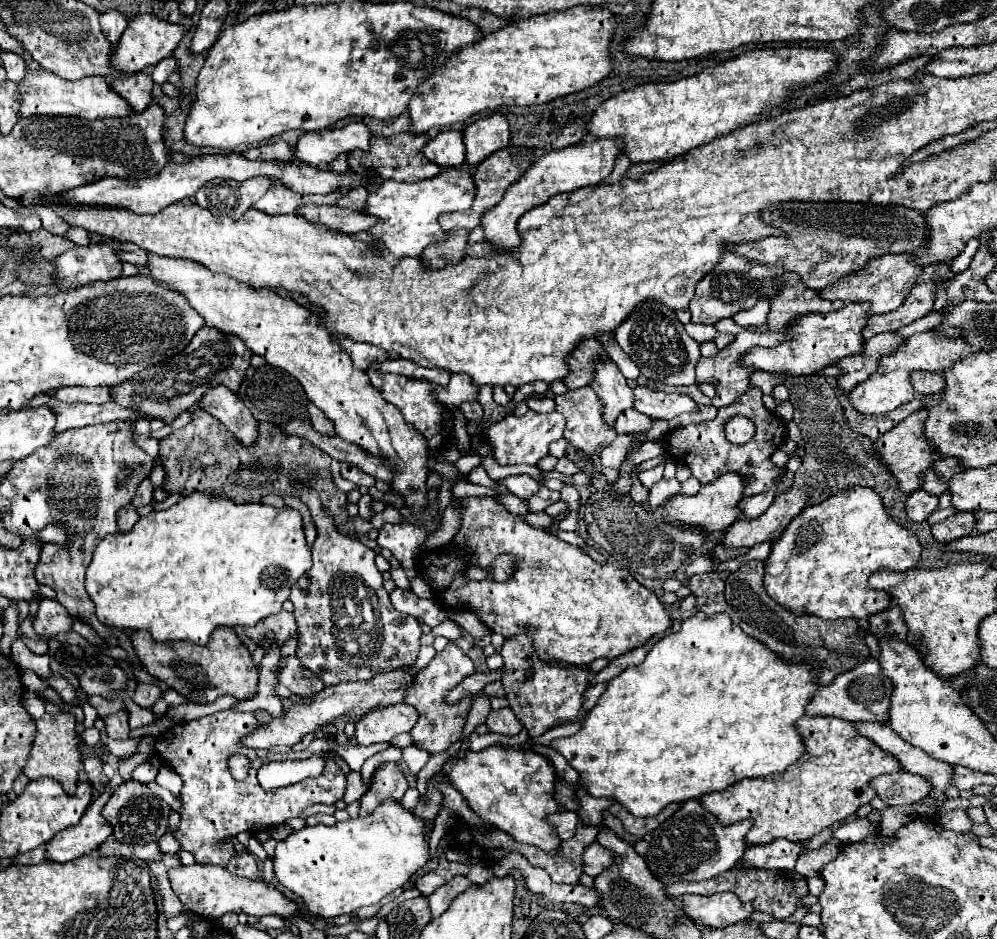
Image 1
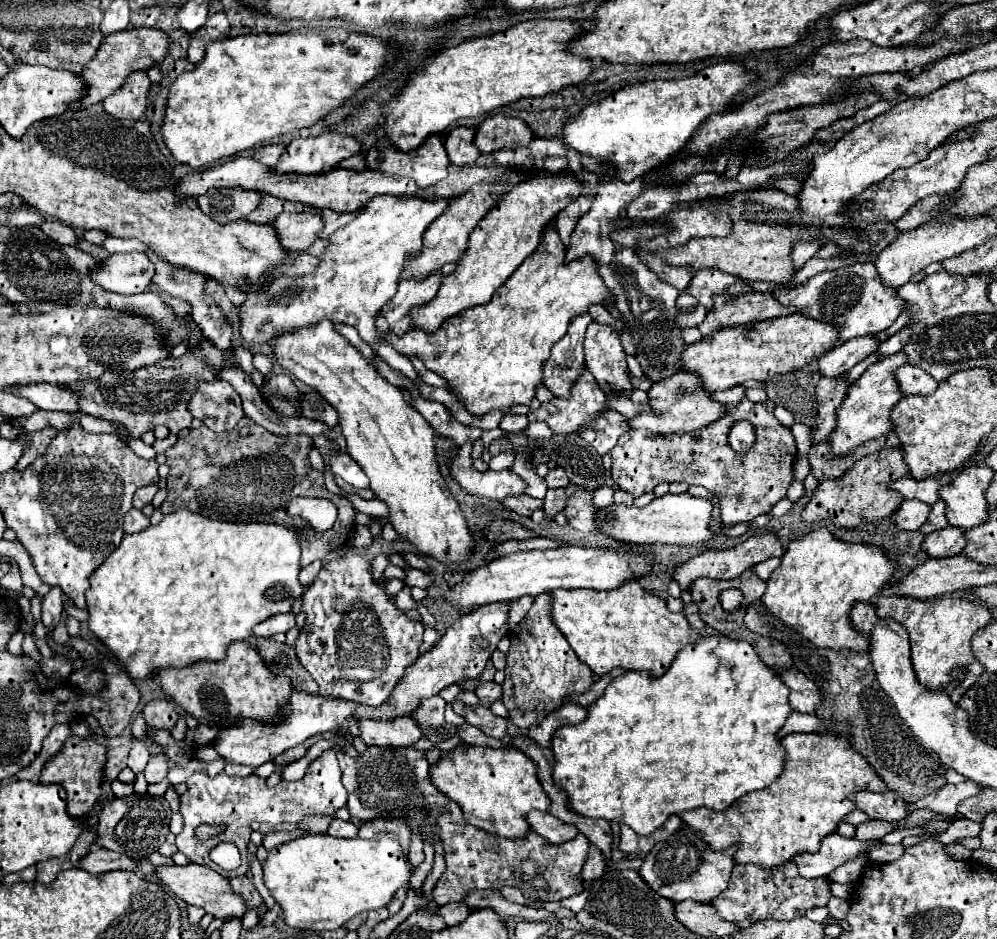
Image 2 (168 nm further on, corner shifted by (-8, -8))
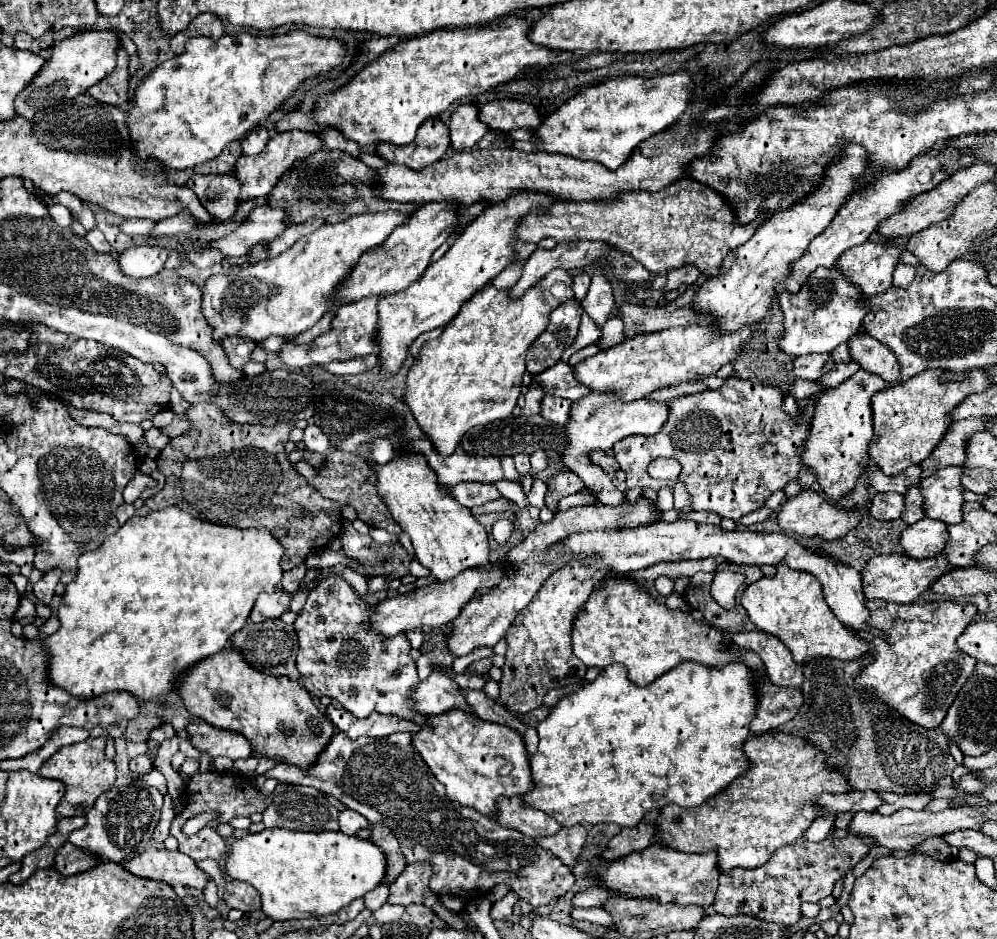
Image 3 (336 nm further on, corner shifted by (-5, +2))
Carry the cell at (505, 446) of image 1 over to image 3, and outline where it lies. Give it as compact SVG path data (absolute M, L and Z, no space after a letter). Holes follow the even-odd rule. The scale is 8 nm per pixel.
M535 480L535 482L533 482L533 488L531 488L529 496L527 496L527 498L529 498L529 504L531 504L531 506L537 506L537 508L543 508L543 506L545 506L545 502L543 502L545 490L547 490L547 484L541 482L541 480Z

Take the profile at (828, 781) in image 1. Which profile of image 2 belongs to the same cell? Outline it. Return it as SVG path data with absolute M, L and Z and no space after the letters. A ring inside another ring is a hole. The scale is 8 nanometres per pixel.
M788 734L782 738L788 752L784 772L768 788L738 798L724 812L696 808L680 818L696 830L714 850L738 844L736 862L758 864L764 868L780 866L800 852L816 852L824 836L836 832L838 824L852 812L850 794L862 790L886 790L872 766L844 740L828 734Z

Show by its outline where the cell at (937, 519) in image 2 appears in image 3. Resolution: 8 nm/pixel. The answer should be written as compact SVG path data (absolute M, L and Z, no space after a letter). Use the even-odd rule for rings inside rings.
M909 486L905 498L905 510L901 514L901 520L905 520L907 524L915 524L923 518L923 498L919 492L919 486Z

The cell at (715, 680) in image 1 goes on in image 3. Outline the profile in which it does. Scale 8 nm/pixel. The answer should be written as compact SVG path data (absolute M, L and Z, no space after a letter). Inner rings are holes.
M737 660L719 670L685 662L643 688L627 678L625 666L607 666L595 682L561 698L549 710L549 716L537 724L539 746L529 758L533 790L523 794L521 802L553 816L565 828L601 822L615 822L625 828L637 826L649 810L661 810L671 802L683 808L701 806L749 768L743 744L749 736L755 706L753 672Z

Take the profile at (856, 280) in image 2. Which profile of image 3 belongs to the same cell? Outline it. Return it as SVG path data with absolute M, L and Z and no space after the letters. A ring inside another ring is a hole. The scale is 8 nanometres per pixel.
M817 268L803 284L801 292L779 294L779 306L783 310L783 336L777 346L783 354L797 358L805 354L831 354L841 342L847 342L859 332L861 322L869 310L863 306L861 292L835 268Z

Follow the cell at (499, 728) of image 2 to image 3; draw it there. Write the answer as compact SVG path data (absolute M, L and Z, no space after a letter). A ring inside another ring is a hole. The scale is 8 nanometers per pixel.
M431 674L427 680L421 680L417 690L413 690L413 698L417 698L417 710L421 714L443 714L451 708L473 712L459 692L459 686L443 674Z

